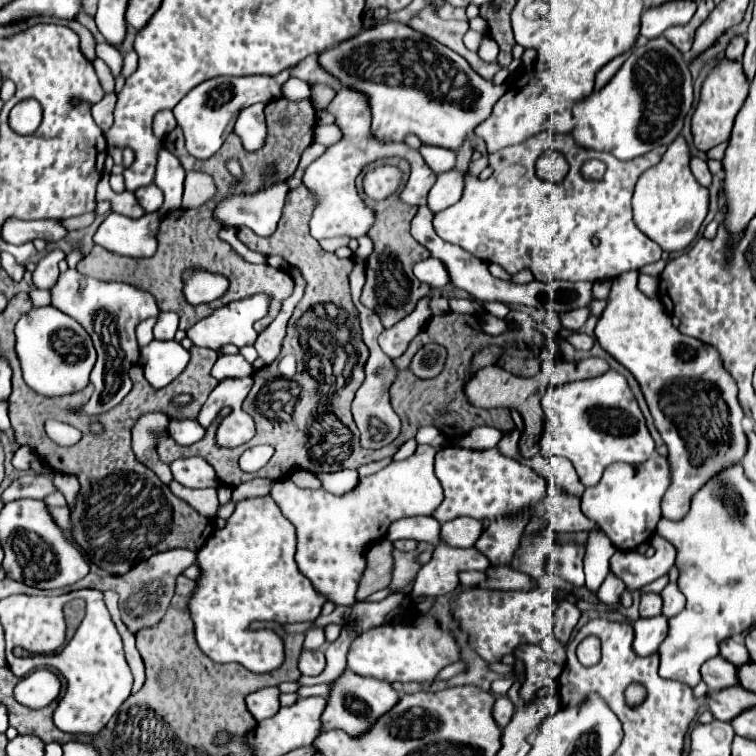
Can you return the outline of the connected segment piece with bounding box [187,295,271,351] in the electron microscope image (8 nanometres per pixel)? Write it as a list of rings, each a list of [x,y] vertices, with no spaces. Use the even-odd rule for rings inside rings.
[[[253,295],[253,297],[241,299],[241,301],[231,301],[223,307],[219,307],[219,309],[215,309],[209,317],[197,321],[187,331],[187,337],[197,347],[209,347],[209,349],[215,349],[215,351],[219,351],[219,347],[225,347],[225,345],[237,345],[237,347],[253,345],[255,339],[257,339],[257,331],[253,329],[253,323],[267,315],[269,303],[271,303],[271,299],[267,299],[267,295]]]

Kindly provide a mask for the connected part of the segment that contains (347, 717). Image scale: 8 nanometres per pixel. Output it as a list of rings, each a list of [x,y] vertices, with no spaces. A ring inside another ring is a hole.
[[[347,669],[341,677],[337,677],[333,681],[333,689],[331,689],[331,695],[327,699],[327,707],[321,717],[321,721],[323,721],[321,731],[343,729],[351,737],[365,735],[383,713],[391,711],[391,707],[395,707],[395,703],[399,703],[399,699],[401,699],[401,695],[385,681],[379,681],[373,677],[361,677],[361,675],[355,675]]]

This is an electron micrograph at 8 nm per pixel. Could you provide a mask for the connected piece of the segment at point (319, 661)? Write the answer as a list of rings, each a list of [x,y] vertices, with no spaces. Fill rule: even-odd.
[[[303,651],[299,657],[299,671],[305,675],[319,675],[325,669],[323,651]]]

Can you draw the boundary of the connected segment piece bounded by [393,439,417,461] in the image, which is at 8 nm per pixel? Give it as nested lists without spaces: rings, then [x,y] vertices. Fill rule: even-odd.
[[[409,439],[407,443],[403,443],[403,445],[399,447],[399,451],[393,455],[393,459],[397,459],[397,461],[403,461],[403,459],[411,457],[411,455],[415,453],[415,449],[417,449],[417,443],[415,443],[415,439]]]

